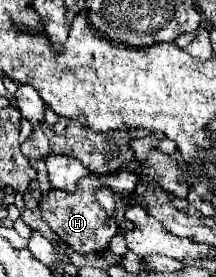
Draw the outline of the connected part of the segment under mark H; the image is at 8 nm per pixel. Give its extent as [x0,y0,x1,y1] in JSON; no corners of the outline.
[42,172,138,254]

